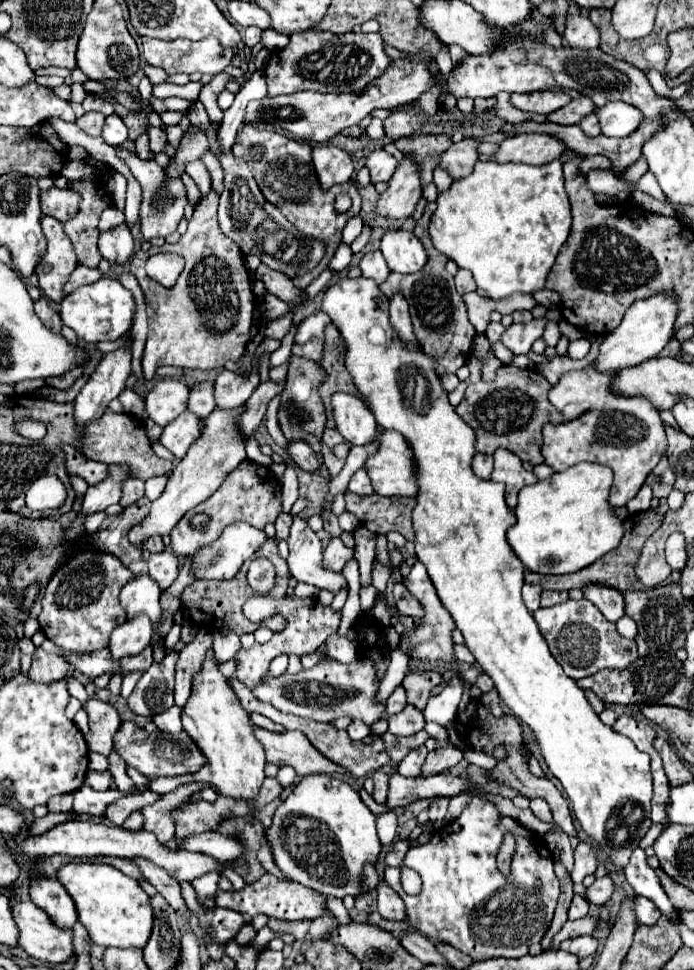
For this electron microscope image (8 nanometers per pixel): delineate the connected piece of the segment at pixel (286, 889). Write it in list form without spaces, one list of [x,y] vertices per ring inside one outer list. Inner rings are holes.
[[[262,875],[256,883],[246,885],[242,891],[216,891],[214,895],[216,907],[222,909],[232,909],[242,915],[248,915],[250,919],[256,915],[268,915],[268,917],[278,917],[284,921],[296,921],[296,919],[316,919],[326,913],[326,899],[324,895],[296,883],[296,881],[282,881],[274,875]]]

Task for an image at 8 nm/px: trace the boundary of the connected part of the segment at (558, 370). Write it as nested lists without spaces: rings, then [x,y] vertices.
[[[590,334],[588,335],[588,338],[591,342],[591,349],[585,358],[574,360],[570,359],[570,357],[554,357],[550,363],[538,367],[540,373],[542,373],[552,385],[556,385],[558,379],[560,379],[564,373],[568,373],[568,371],[572,370],[582,370],[584,367],[588,367],[588,365],[596,360],[599,352],[599,345],[604,338],[604,335]]]

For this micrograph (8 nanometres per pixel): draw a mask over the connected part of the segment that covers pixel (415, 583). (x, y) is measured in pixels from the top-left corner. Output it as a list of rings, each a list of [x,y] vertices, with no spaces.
[[[414,563],[412,571],[408,577],[404,577],[402,581],[406,585],[406,589],[416,597],[416,601],[422,605],[424,609],[424,617],[422,617],[422,625],[414,627],[410,633],[406,633],[400,639],[400,649],[404,653],[408,653],[412,659],[428,659],[428,661],[444,661],[444,663],[454,663],[456,655],[454,655],[454,641],[452,641],[452,633],[456,629],[456,623],[452,619],[452,615],[444,609],[444,605],[440,603],[434,585],[430,583],[430,577],[426,575],[426,569],[422,567],[422,563]]]

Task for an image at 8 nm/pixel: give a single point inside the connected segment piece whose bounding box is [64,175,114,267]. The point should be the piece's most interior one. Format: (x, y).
(83, 231)

